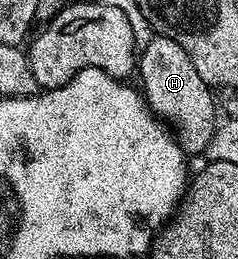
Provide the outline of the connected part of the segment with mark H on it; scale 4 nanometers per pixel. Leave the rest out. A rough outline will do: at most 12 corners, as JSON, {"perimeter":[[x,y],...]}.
{"perimeter":[[174,39],[136,62],[154,114],[198,152],[218,125],[215,93]]}

